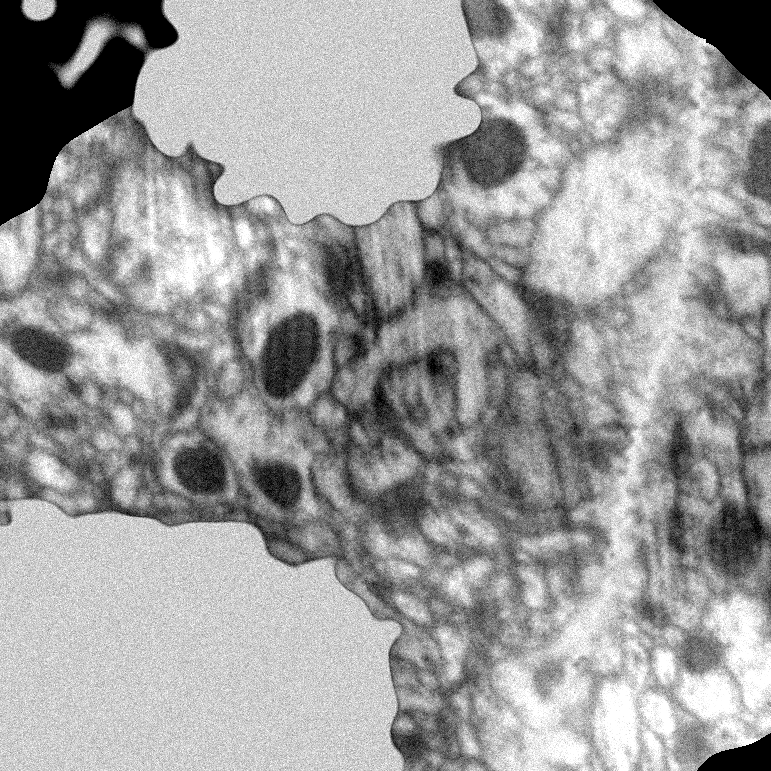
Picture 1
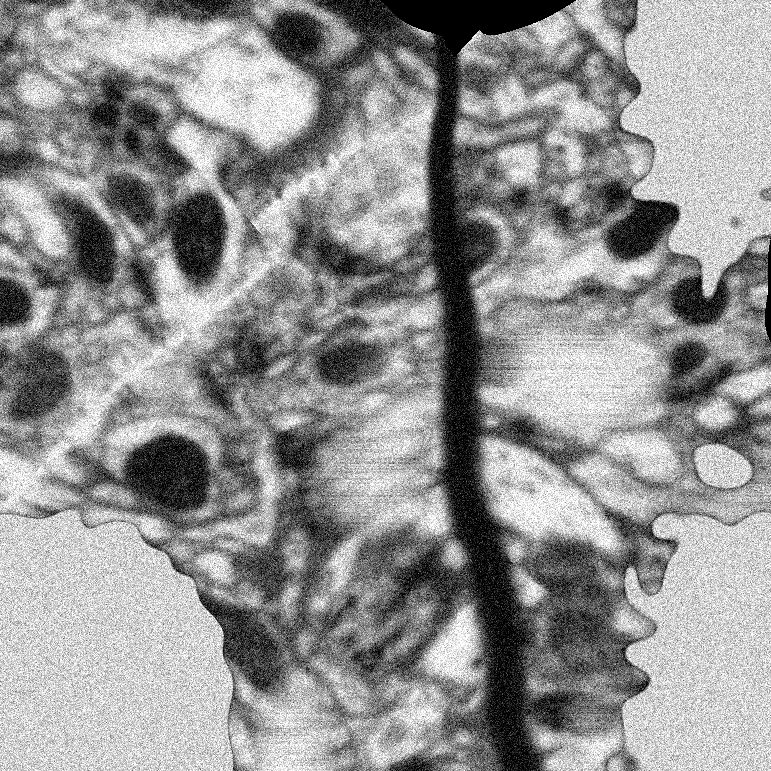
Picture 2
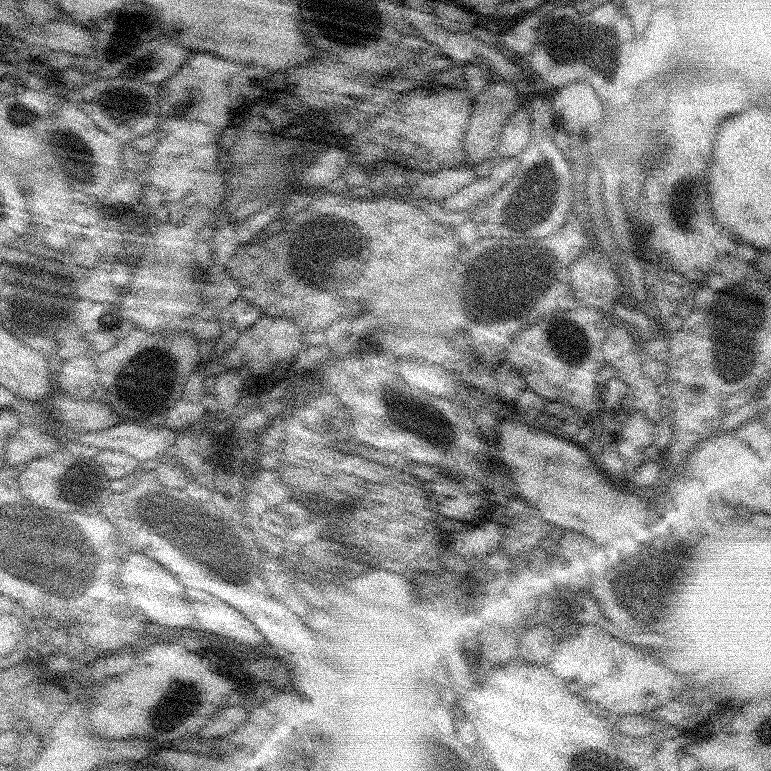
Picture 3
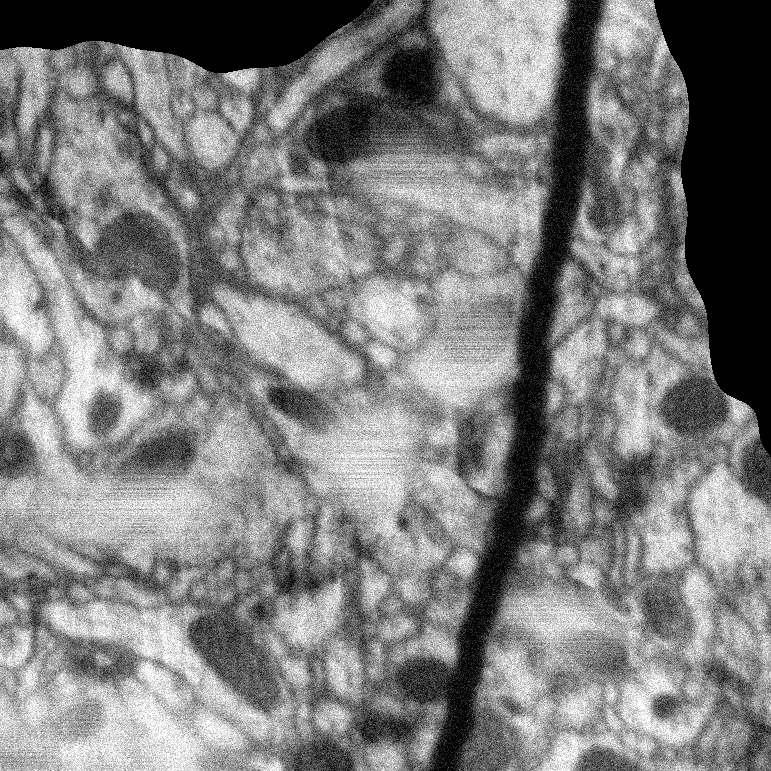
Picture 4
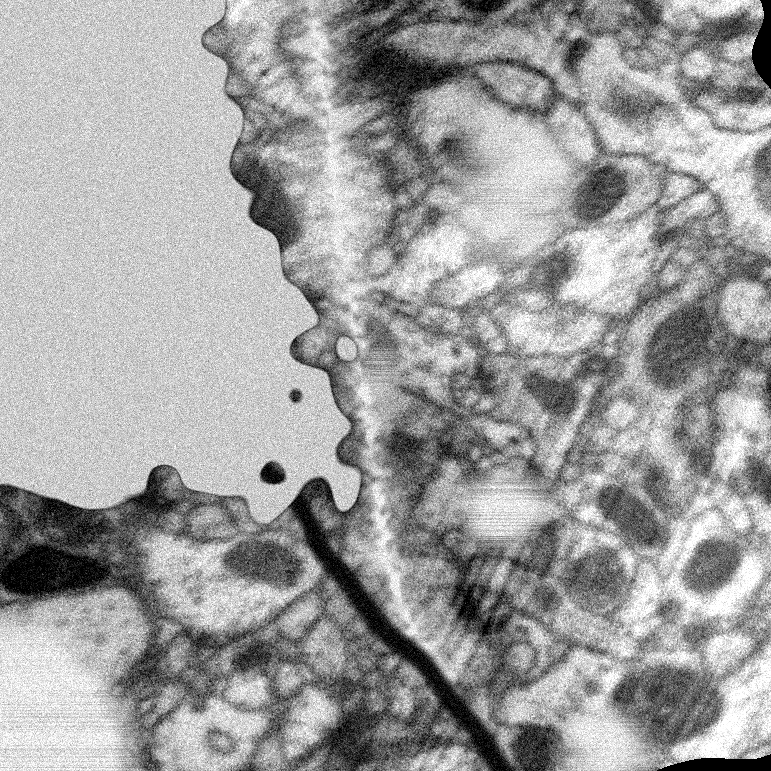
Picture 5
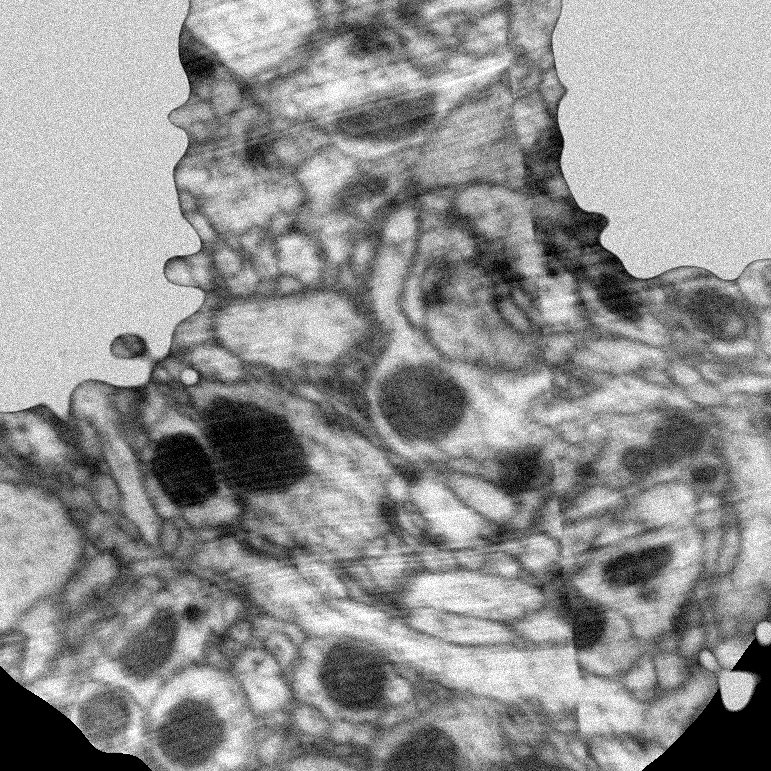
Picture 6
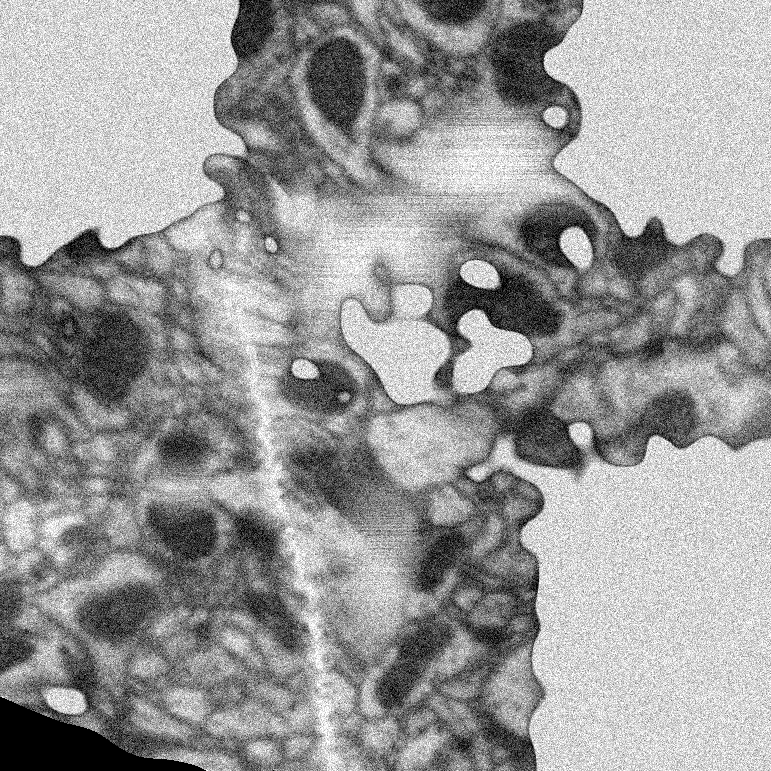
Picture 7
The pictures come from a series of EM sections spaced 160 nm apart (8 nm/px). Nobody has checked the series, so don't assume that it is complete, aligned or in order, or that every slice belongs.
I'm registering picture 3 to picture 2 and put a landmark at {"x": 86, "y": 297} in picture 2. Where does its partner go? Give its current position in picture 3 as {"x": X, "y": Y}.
{"x": 53, "y": 195}

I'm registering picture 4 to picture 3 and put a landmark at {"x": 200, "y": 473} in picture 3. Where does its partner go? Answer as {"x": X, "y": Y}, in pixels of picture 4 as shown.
{"x": 290, "y": 628}

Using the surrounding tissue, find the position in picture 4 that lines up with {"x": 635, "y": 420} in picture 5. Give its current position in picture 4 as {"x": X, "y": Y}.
{"x": 501, "y": 685}

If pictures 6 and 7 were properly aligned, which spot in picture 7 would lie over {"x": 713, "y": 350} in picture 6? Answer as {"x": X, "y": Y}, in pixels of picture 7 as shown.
{"x": 89, "y": 512}

